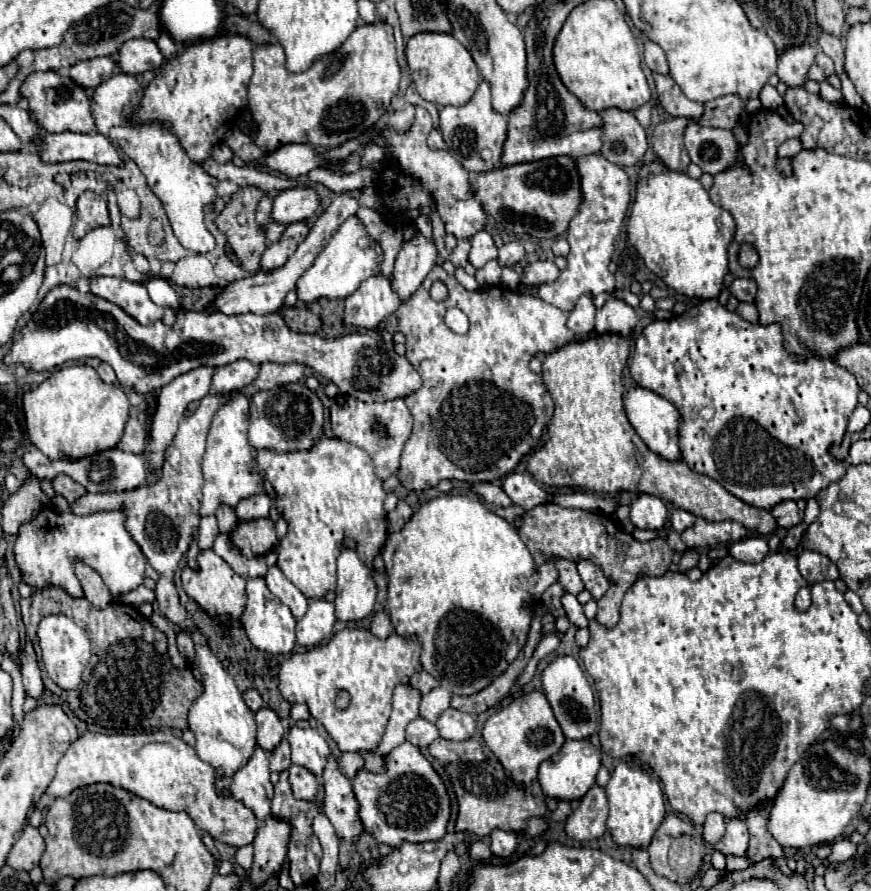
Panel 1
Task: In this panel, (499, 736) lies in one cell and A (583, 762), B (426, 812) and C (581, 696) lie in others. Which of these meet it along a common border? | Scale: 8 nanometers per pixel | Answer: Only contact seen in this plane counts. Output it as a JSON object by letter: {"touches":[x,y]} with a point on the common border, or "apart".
{"A":{"touches":[547,759]},"B":"apart","C":{"touches":[554,715]}}

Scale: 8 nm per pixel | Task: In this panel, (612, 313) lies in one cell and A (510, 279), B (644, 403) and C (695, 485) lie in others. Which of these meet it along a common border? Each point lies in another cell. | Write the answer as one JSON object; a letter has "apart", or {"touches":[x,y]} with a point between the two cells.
{"A":"apart","B":"apart","C":{"touches":[612,332]}}

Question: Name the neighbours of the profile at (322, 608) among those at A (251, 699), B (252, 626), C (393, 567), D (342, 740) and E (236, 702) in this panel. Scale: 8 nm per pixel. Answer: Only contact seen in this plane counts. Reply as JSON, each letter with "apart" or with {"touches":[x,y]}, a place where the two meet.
{"A":"apart","B":{"touches":[295,634]},"C":"apart","D":{"touches":[317,645]},"E":"apart"}

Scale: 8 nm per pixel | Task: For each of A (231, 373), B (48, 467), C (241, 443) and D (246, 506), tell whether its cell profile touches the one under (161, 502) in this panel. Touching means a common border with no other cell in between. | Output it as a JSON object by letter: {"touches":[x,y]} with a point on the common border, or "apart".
{"A":{"touches":[221,392]},"B":{"touches":[116,491]},"C":{"touches":[203,455]},"D":"apart"}

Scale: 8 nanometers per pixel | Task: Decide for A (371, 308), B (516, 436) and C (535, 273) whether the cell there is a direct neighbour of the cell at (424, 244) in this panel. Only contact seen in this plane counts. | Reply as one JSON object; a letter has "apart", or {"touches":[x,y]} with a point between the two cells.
{"A":{"touches":[395,288]},"B":{"touches":[419,284]},"C":"apart"}

